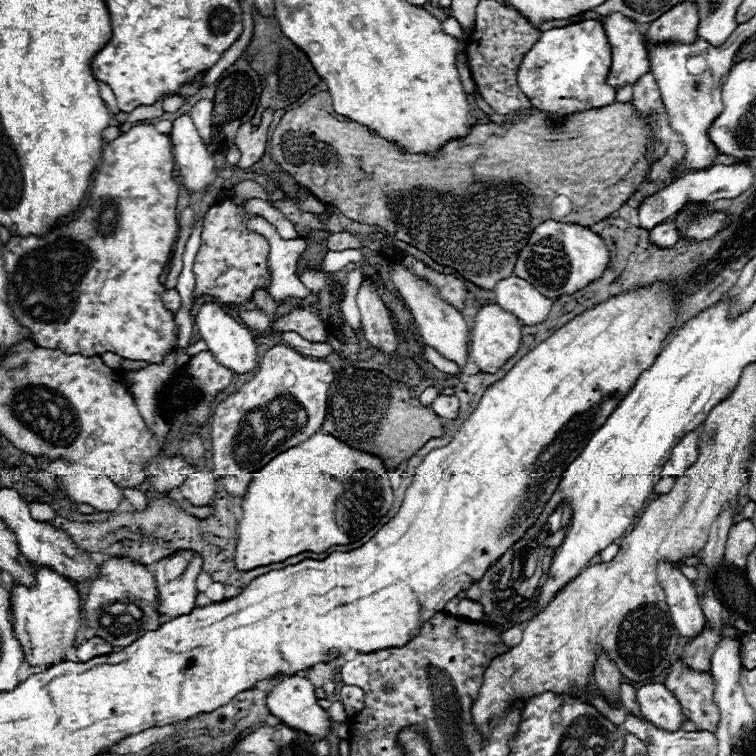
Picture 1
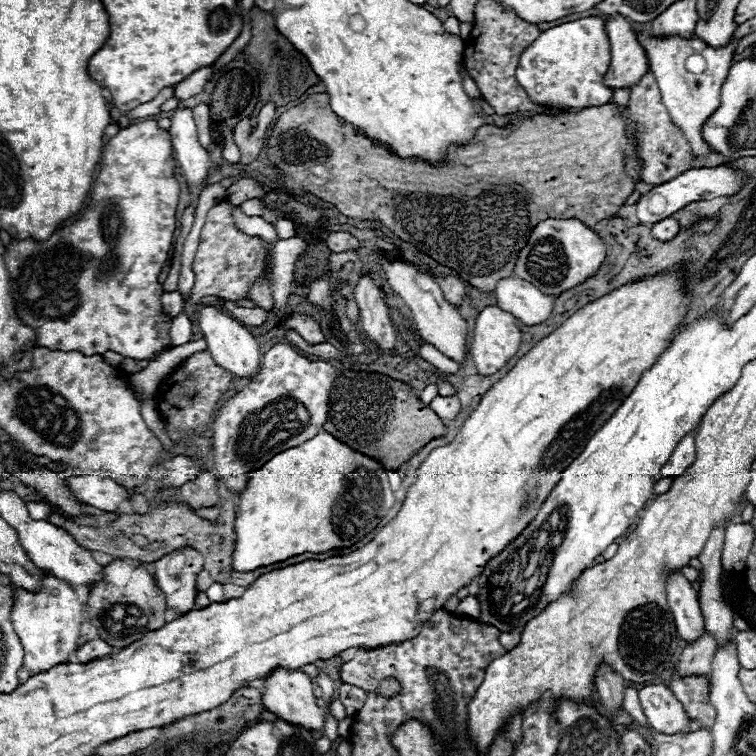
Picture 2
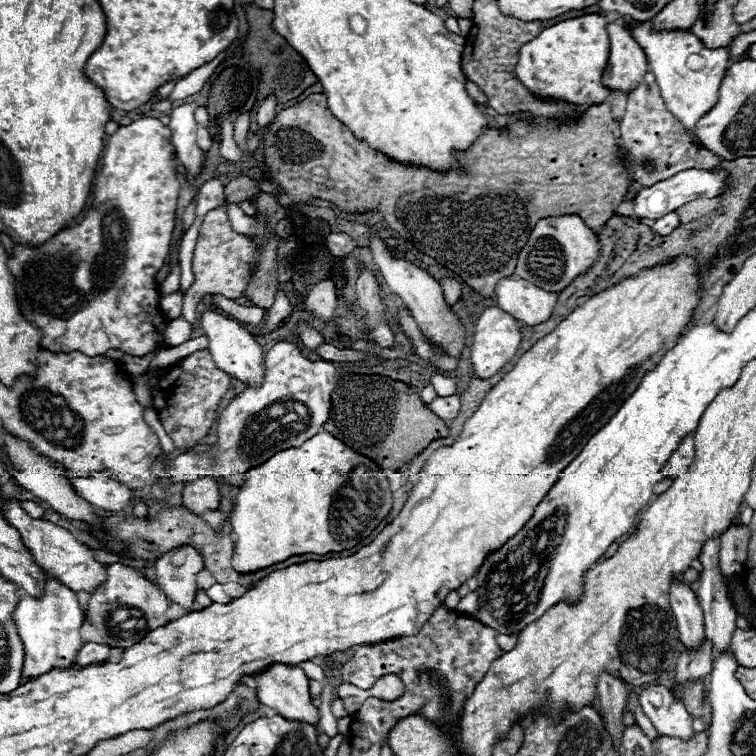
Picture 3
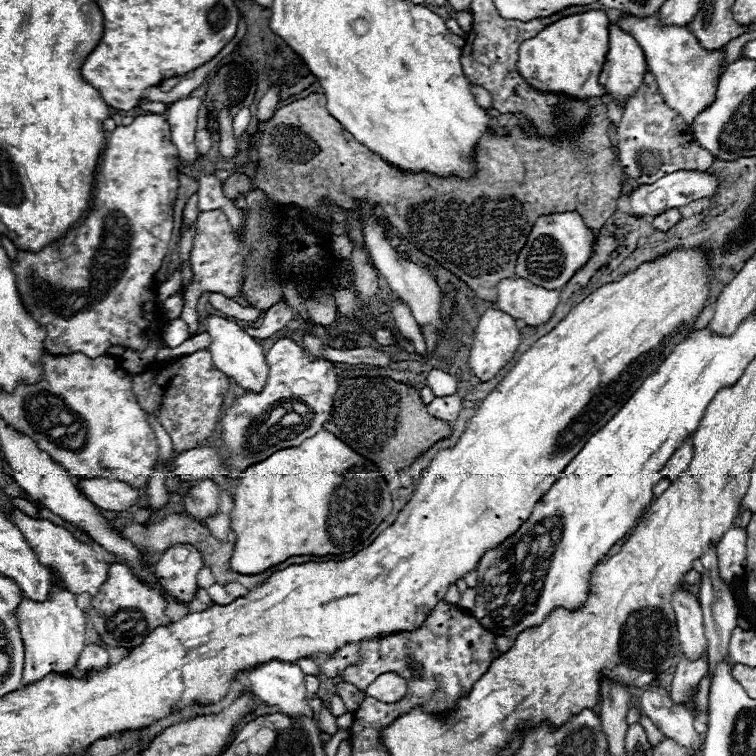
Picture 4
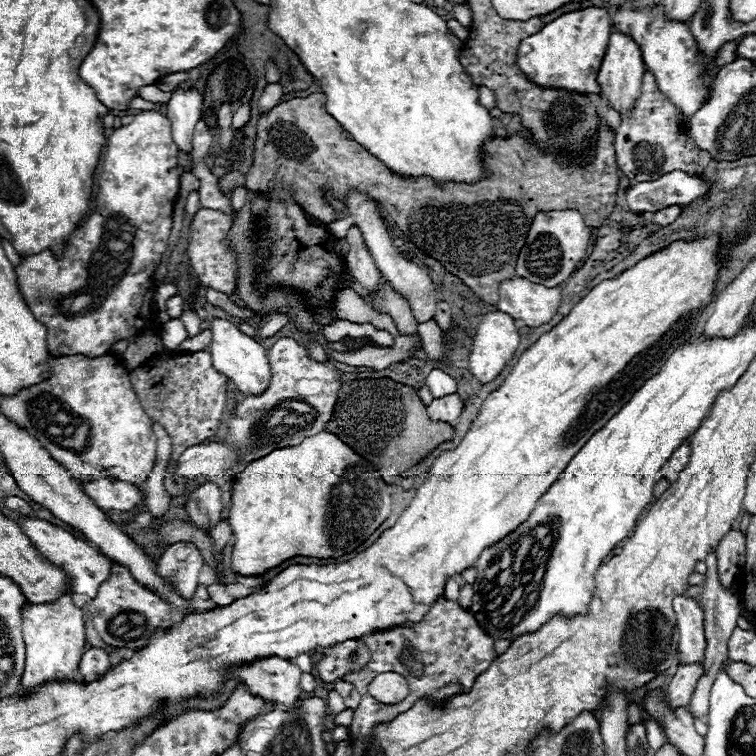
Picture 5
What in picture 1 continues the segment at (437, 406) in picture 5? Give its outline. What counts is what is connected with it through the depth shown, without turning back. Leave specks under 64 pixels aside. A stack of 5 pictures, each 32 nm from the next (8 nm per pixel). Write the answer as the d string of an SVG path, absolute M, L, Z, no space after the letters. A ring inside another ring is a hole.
M440 394L440 396L430 404L430 408L432 408L440 418L444 418L444 420L452 420L452 418L458 416L460 402L458 402L458 398L456 398L454 394L452 394L452 396L444 396L444 394Z

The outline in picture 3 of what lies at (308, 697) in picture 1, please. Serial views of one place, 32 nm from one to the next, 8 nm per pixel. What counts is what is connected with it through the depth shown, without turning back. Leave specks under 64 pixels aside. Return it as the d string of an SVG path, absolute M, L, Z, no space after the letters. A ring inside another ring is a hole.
M274 664L264 674L256 676L254 680L258 682L258 700L266 704L268 708L276 710L276 714L288 720L300 720L300 722L308 722L314 726L320 724L320 710L312 704L312 696L310 696L310 680L300 668Z

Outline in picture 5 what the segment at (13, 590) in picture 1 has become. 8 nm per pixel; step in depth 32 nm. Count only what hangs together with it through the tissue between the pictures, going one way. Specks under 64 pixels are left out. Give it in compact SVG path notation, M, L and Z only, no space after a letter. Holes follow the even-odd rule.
M70 594L58 596L54 602L46 604L24 604L24 624L22 636L26 644L26 666L22 674L22 688L30 690L44 680L78 680L78 662L86 648L84 640L84 616L74 604Z

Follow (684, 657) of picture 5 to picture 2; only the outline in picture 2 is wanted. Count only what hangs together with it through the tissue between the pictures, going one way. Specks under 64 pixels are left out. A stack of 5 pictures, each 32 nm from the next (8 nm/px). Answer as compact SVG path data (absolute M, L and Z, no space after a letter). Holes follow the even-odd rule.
M670 572L666 576L666 594L680 638L688 644L700 638L704 634L704 616L692 584L680 572Z

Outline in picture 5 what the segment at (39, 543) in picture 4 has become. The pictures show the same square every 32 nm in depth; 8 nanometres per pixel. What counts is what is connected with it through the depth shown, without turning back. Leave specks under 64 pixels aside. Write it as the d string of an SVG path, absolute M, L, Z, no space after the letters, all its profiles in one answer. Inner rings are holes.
M20 516L16 522L22 528L22 532L30 538L30 542L36 546L40 556L44 560L48 560L50 564L60 566L68 574L68 578L72 582L72 592L74 594L88 594L90 598L96 596L96 590L100 588L100 584L106 582L108 576L110 576L110 568L112 568L110 560L98 556L96 550L88 542L76 540L70 532L66 532L64 528L58 528L58 526L54 526L54 524L46 522L46 520Z

